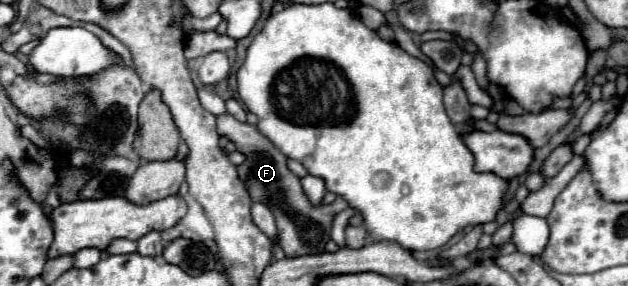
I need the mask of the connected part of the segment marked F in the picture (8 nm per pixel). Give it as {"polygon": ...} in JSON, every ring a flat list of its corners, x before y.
{"polygon":[[223,114,217,116,217,130,221,136,227,136,231,142,235,142,237,150,247,156,247,160,239,166,239,176,245,180,253,202,267,202,275,214,277,230,281,236,281,252,285,252,289,258,295,258,295,254,323,254,325,244,331,240,333,218,347,208,347,202,337,198,333,204,311,206,303,194,301,180,287,168,287,156,277,150,275,144,269,142,255,126,241,124,233,116]]}

